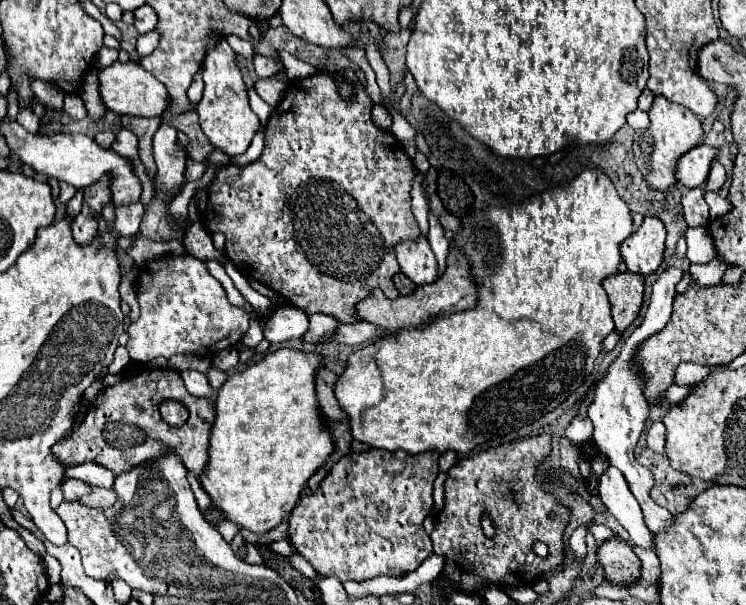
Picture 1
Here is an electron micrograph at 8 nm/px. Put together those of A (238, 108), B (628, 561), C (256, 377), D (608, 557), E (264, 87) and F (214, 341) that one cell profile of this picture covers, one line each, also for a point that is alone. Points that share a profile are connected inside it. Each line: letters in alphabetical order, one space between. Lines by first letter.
A
B D
C
E
F

